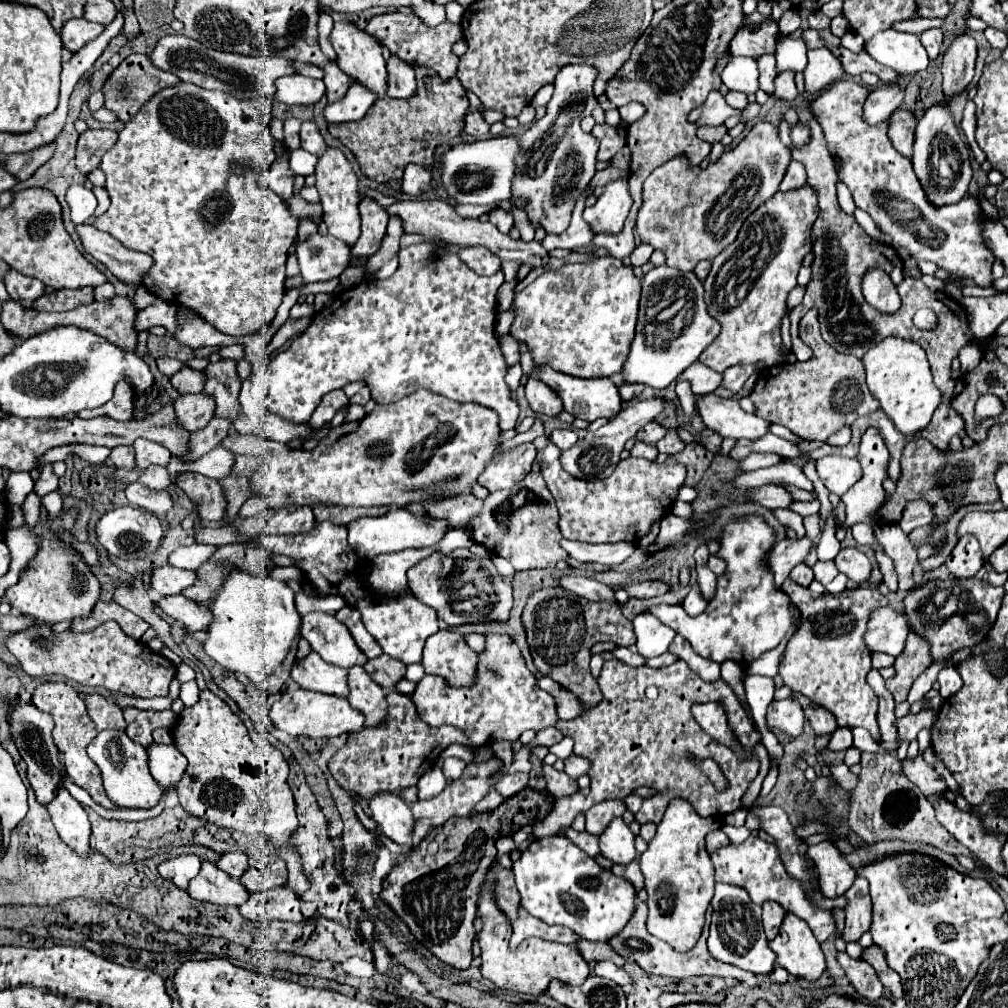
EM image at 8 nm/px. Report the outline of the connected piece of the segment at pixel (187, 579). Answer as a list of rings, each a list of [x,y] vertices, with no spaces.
[[[165,564],[161,568],[155,568],[151,574],[151,590],[159,596],[171,596],[179,594],[191,584],[195,584],[197,572],[195,570],[183,570],[171,564]]]

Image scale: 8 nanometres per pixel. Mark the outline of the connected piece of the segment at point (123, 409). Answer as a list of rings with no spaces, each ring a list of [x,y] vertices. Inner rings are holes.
[[[119,382],[115,386],[113,398],[95,409],[82,410],[77,413],[79,418],[95,418],[109,416],[115,420],[131,420],[133,418],[133,388],[127,382]]]

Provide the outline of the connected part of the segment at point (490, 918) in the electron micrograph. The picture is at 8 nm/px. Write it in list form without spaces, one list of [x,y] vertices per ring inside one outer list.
[[[493,862],[487,872],[487,878],[481,886],[481,896],[479,896],[479,904],[477,904],[477,910],[481,914],[479,916],[481,932],[477,934],[477,938],[479,938],[479,946],[481,946],[481,960],[483,960],[481,974],[483,974],[483,978],[491,980],[497,988],[535,994],[535,996],[545,992],[551,978],[559,978],[561,982],[571,984],[571,986],[583,984],[591,970],[577,948],[567,946],[567,944],[559,944],[559,942],[539,940],[539,938],[525,938],[519,946],[515,946],[515,948],[509,946],[511,922],[505,916],[505,912],[497,906],[497,900],[493,894],[495,876],[497,876],[497,864]]]

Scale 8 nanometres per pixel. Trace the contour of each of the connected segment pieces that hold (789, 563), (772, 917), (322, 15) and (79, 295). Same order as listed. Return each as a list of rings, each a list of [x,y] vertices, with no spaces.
[[[803,536],[803,538],[795,538],[795,540],[779,540],[771,554],[769,554],[769,566],[775,574],[775,586],[781,588],[783,580],[789,576],[791,568],[801,564],[805,560],[805,556],[811,552],[813,548],[813,542],[809,536]]]
[[[763,902],[763,928],[769,940],[773,940],[779,934],[783,916],[785,916],[785,910],[777,902]]]
[[[319,12],[319,43],[322,52],[332,61],[336,60],[336,53],[329,44],[329,32],[333,28],[333,18],[327,12]]]
[[[77,288],[77,290],[55,290],[51,294],[43,294],[33,302],[35,310],[45,310],[45,312],[67,312],[73,310],[81,304],[89,304],[95,300],[93,288]]]

